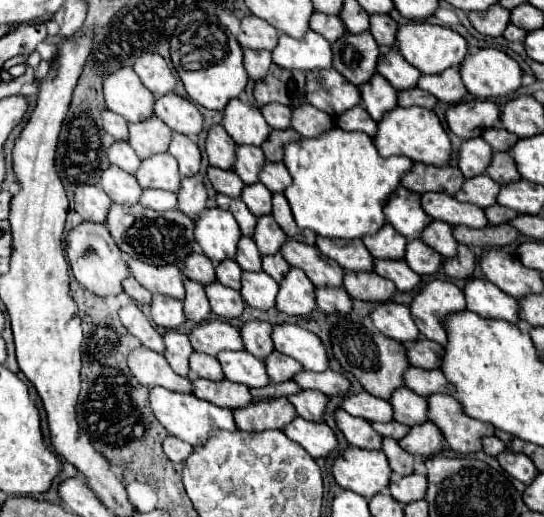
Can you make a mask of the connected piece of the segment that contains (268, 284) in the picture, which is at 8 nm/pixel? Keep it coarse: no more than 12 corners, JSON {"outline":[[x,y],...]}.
{"outline":[[243,271],[241,297],[267,311],[279,285],[265,271]]}

